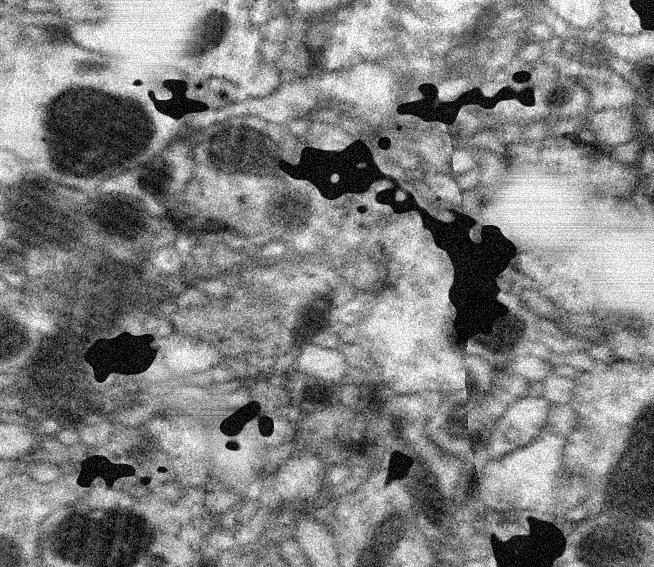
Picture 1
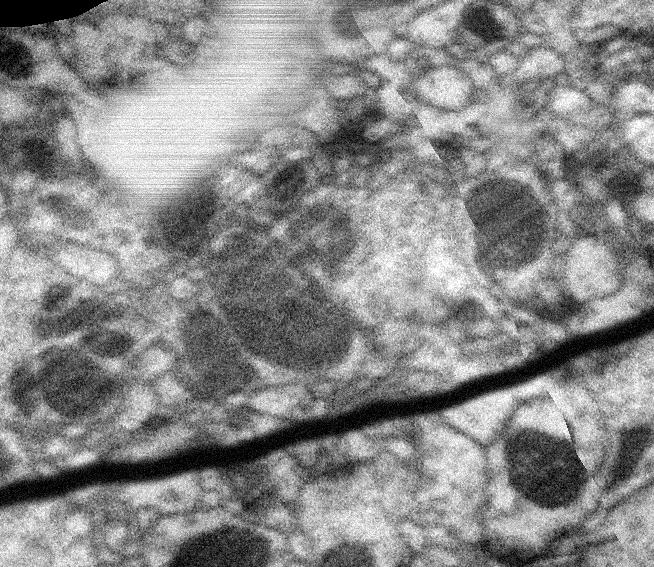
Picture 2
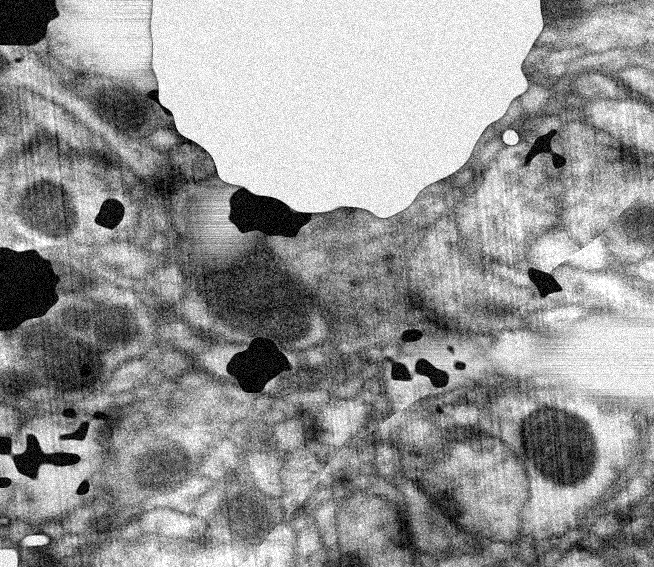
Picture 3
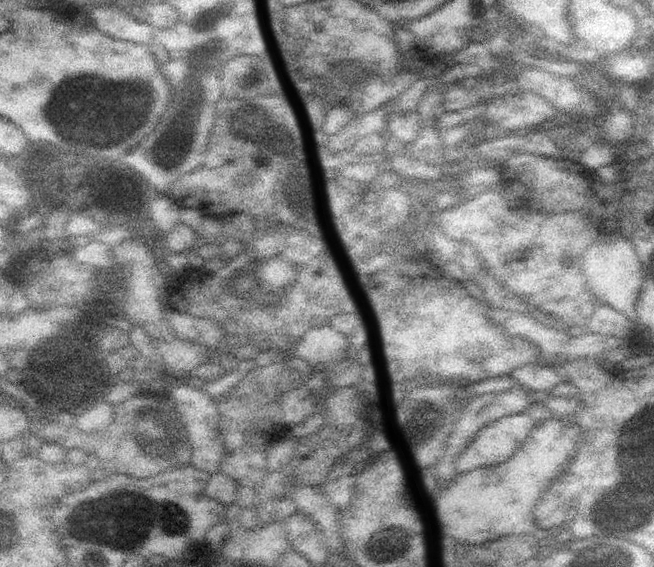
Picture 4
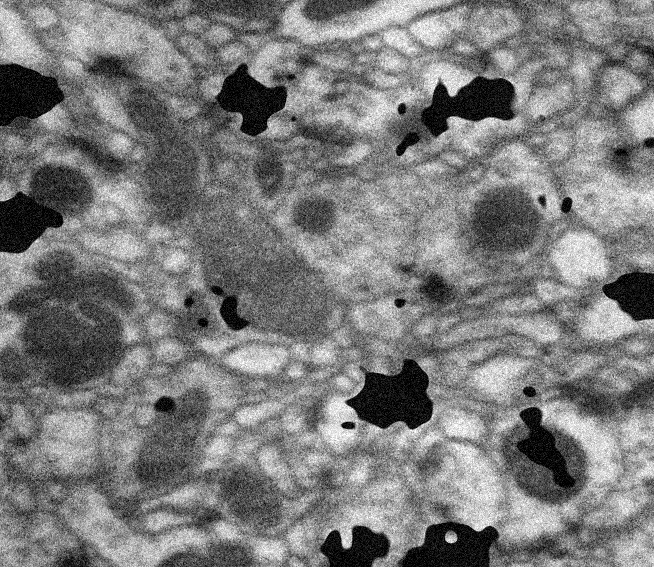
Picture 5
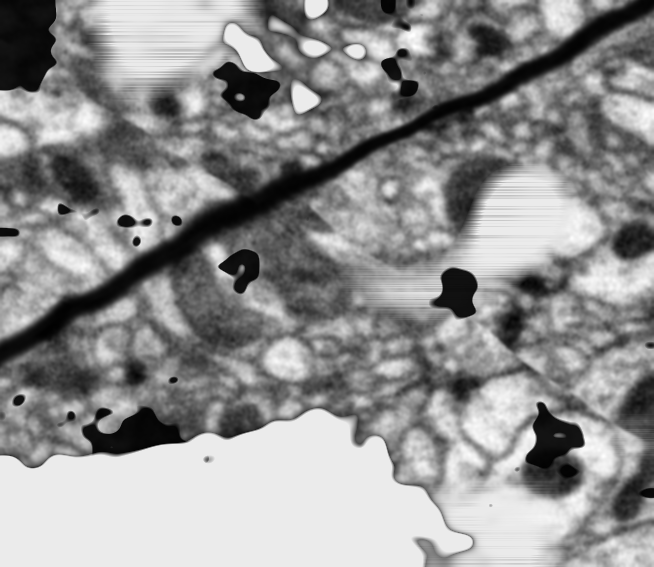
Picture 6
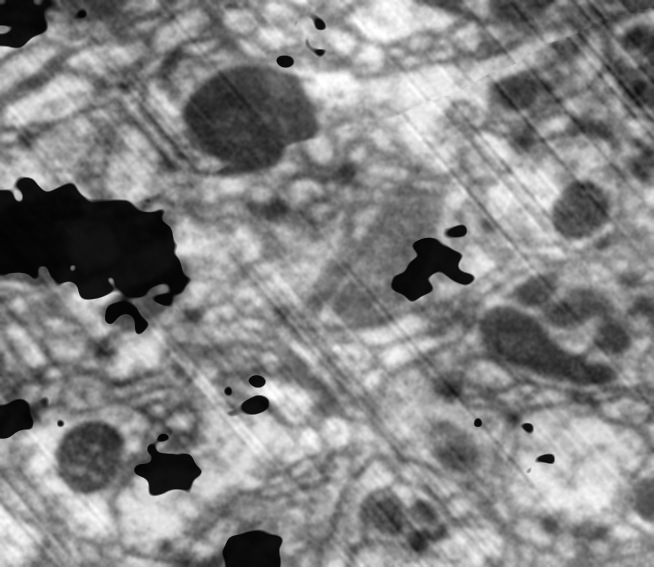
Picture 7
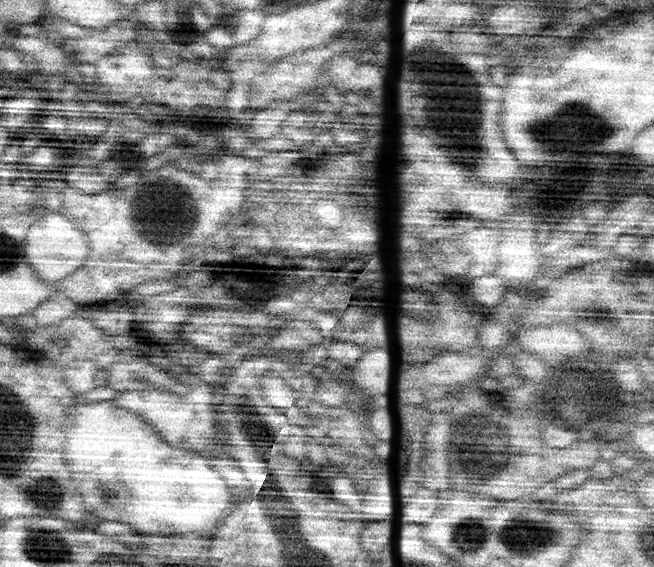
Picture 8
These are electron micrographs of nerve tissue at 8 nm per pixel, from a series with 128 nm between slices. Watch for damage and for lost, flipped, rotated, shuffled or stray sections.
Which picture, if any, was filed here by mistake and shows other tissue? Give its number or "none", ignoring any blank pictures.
none

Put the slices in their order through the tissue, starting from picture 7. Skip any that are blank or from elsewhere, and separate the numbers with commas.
7, 3, 5, 2, 6, 8, 4, 1

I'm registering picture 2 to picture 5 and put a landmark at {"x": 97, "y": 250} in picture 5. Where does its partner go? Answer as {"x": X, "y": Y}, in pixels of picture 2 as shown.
{"x": 107, "y": 277}

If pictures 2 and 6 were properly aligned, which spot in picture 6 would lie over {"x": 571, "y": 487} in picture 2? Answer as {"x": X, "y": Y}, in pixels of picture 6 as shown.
{"x": 578, "y": 485}

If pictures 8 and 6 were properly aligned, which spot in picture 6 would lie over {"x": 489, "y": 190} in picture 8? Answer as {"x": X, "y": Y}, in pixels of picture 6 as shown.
{"x": 167, "y": 213}

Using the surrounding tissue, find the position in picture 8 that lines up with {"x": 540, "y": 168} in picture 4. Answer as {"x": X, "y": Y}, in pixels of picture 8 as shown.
{"x": 120, "y": 152}

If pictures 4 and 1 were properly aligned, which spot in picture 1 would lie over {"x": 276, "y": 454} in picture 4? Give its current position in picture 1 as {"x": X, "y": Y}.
{"x": 265, "y": 474}

